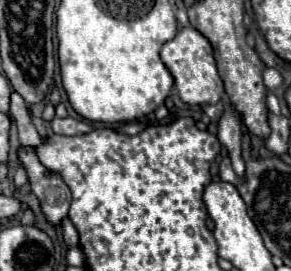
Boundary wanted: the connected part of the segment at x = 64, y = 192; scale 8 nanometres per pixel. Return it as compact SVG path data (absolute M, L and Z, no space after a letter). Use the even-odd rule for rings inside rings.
M19 147L19 163L27 171L31 193L39 199L41 211L49 225L59 227L71 205L71 191L59 173L49 171L37 157L35 147Z

